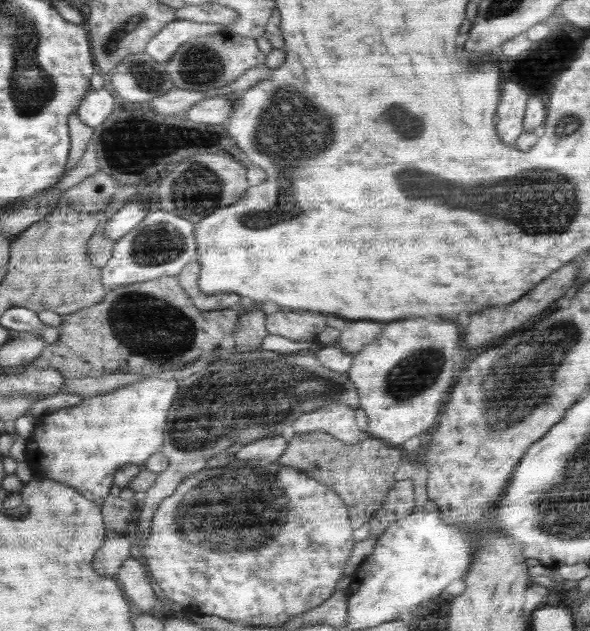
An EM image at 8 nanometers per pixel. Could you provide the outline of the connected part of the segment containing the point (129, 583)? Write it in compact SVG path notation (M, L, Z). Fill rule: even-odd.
M132 557L123 563L121 571L117 573L117 579L121 580L123 585L122 589L125 589L129 601L137 607L140 614L149 614L159 605L157 592L147 575L145 567Z

